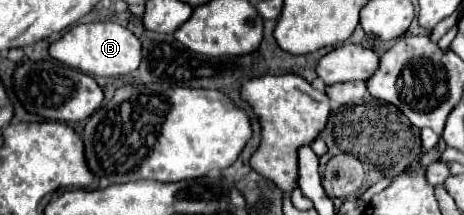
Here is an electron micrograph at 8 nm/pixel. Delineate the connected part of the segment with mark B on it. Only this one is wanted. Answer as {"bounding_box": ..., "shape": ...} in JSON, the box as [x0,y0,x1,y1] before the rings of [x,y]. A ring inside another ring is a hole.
{"bounding_box":[48,22,142,76],"shape":[[[90,22],[72,26],[48,46],[48,54],[54,60],[92,76],[124,76],[134,72],[142,62],[140,40],[128,28],[116,22]]]}

